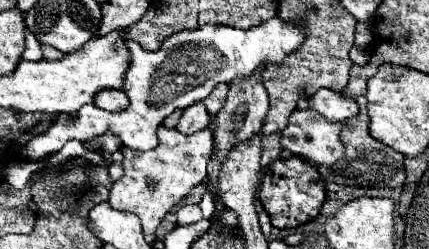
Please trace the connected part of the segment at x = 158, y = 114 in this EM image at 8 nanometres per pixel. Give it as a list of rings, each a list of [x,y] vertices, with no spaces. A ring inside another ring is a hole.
[[[278,16],[248,30],[206,24],[196,30],[176,32],[164,40],[162,48],[156,52],[148,52],[138,42],[126,40],[130,50],[130,66],[124,74],[122,92],[130,98],[130,106],[120,114],[108,114],[100,108],[92,108],[92,104],[84,104],[78,118],[72,118],[70,114],[56,116],[56,124],[52,124],[48,132],[32,138],[32,142],[24,146],[24,156],[30,160],[40,160],[58,152],[70,138],[88,142],[94,140],[94,136],[102,136],[106,128],[110,128],[128,148],[152,150],[158,146],[156,128],[176,108],[188,108],[194,102],[204,100],[218,82],[230,84],[234,78],[252,76],[258,64],[280,64],[284,54],[296,50],[302,40],[304,30],[294,24],[284,24]]]

